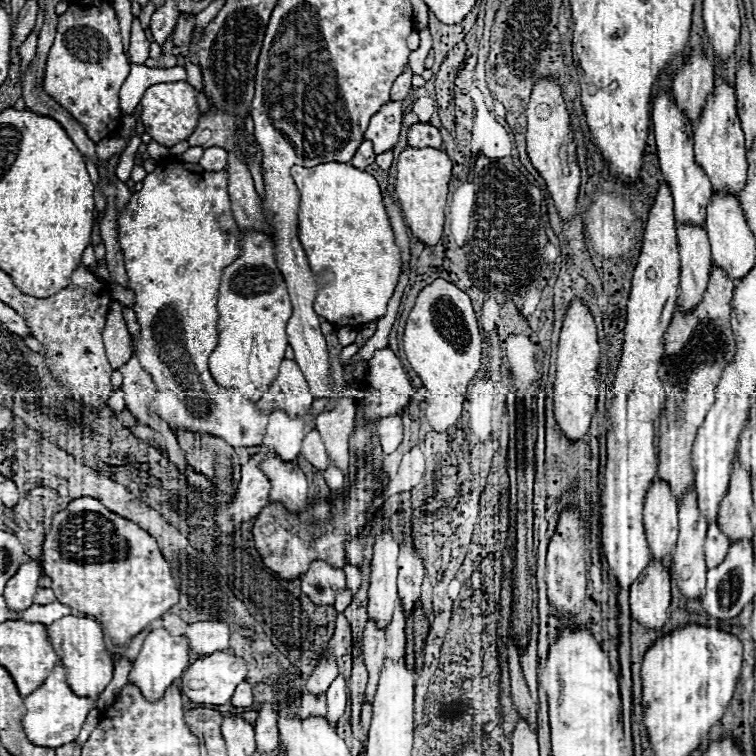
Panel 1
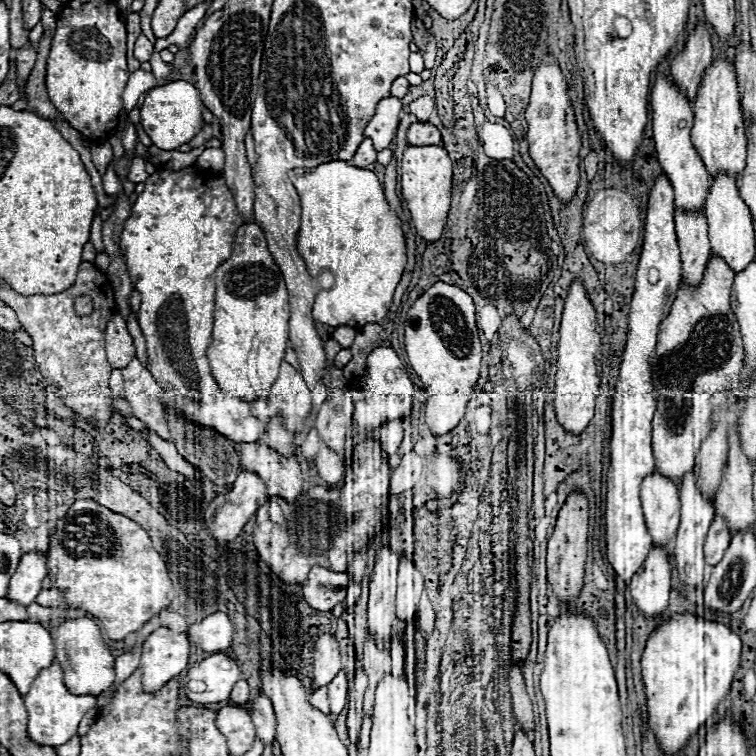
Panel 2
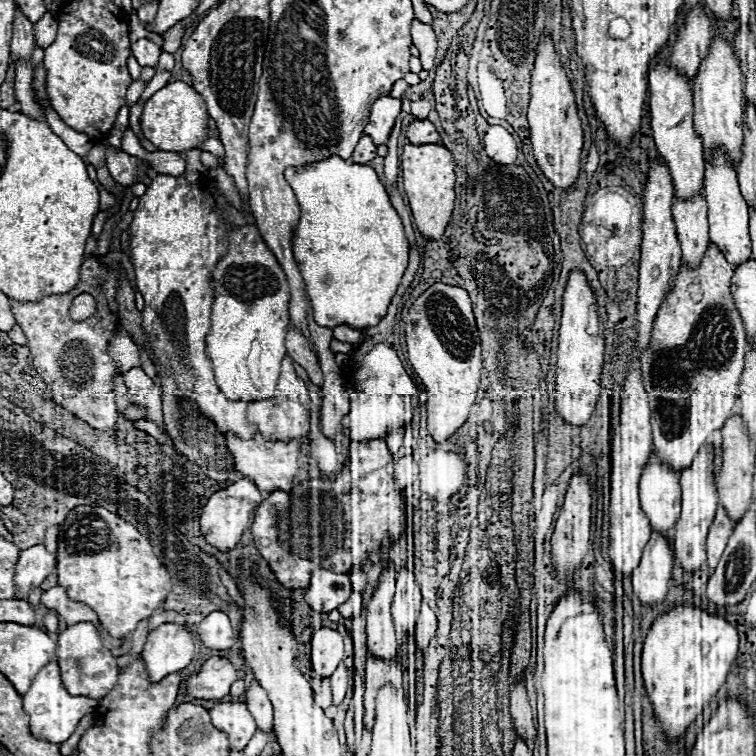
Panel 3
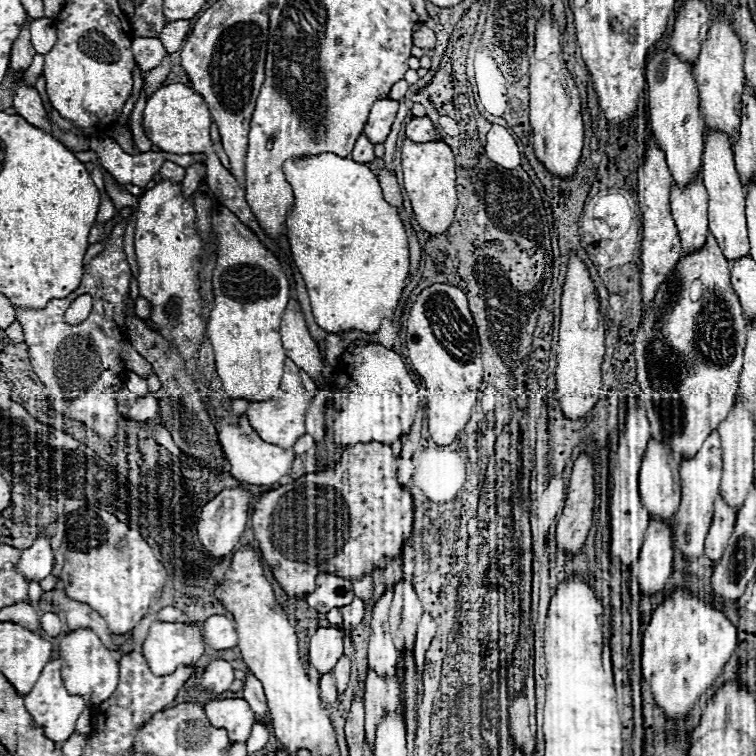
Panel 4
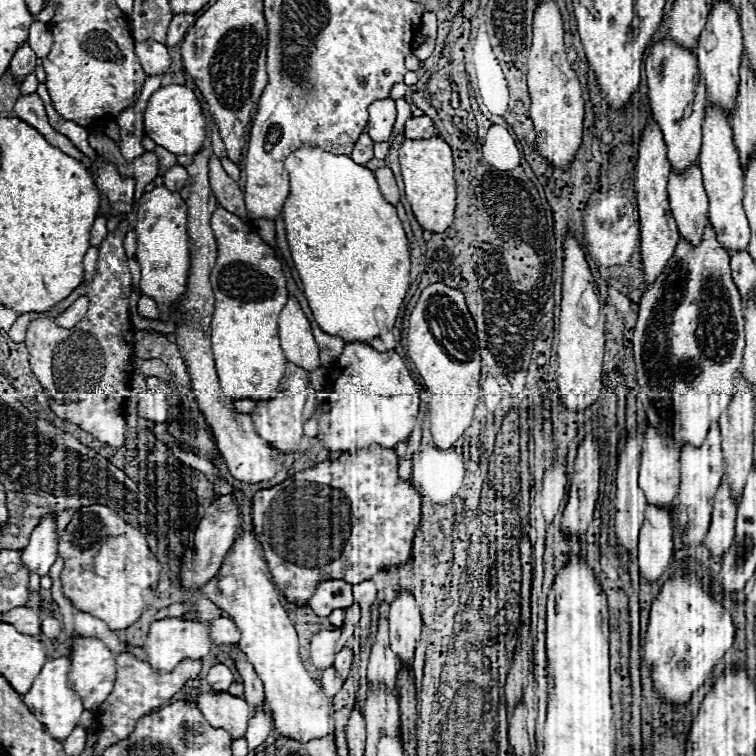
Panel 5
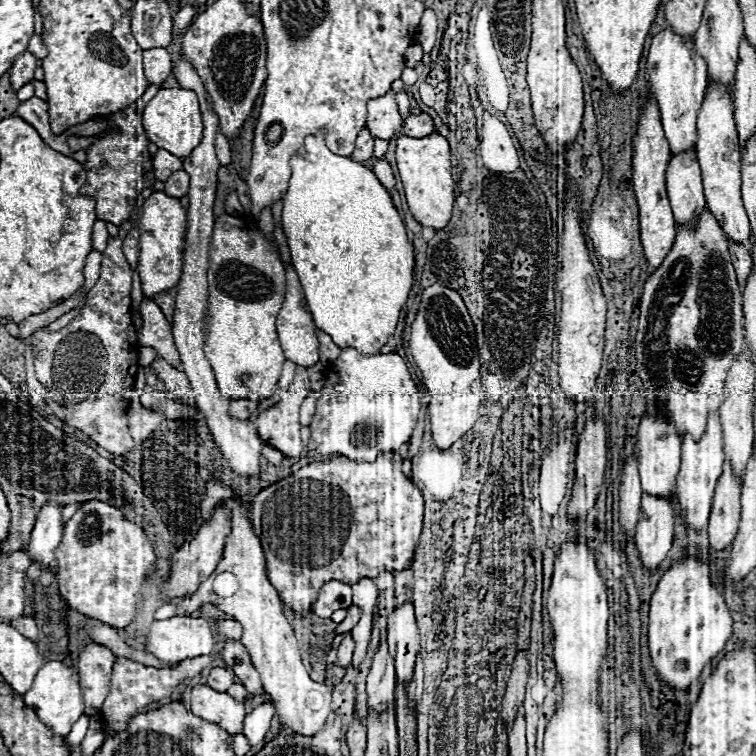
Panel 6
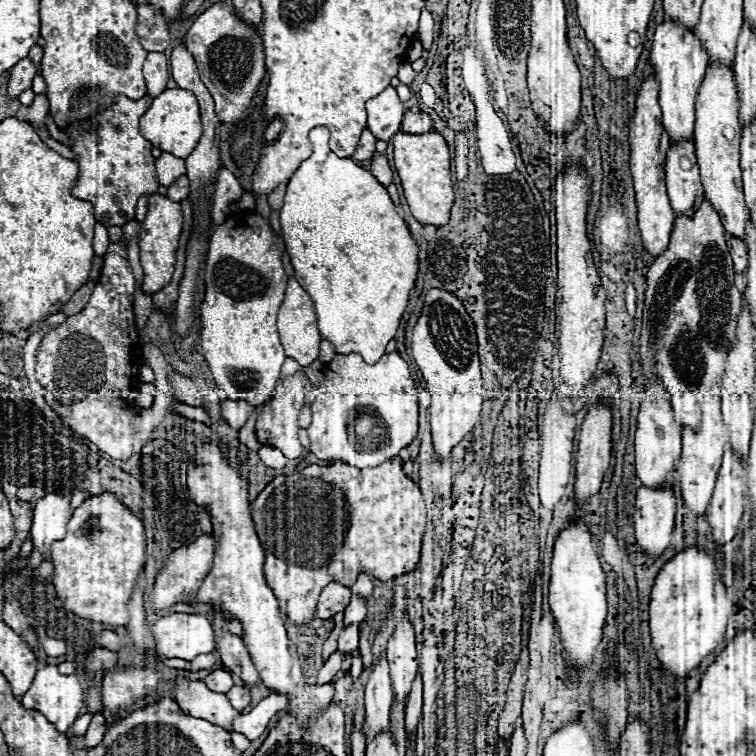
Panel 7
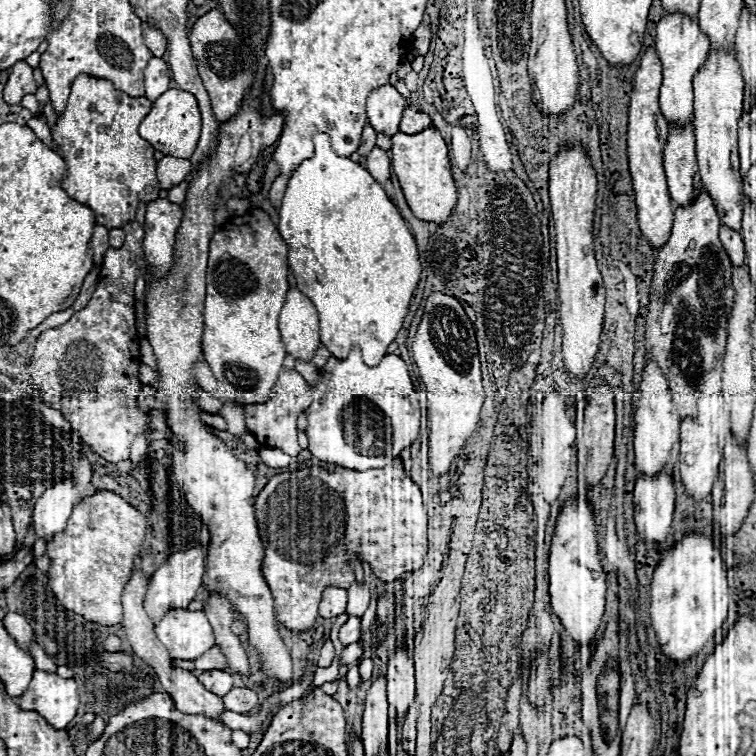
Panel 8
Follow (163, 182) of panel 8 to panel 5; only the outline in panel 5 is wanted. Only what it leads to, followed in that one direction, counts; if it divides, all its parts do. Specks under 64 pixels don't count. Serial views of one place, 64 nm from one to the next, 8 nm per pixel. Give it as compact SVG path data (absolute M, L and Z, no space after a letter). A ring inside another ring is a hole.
M156 146L154 154L156 154L156 158L158 158L158 176L164 176L164 174L166 174L166 170L170 170L172 166L178 166L176 156L174 156L174 154L170 154L168 150L164 150L164 148Z

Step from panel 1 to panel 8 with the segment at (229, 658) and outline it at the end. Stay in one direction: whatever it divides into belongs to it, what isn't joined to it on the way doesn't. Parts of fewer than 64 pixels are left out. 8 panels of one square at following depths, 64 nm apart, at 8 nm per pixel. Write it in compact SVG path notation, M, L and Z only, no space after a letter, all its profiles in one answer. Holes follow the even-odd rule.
M206 670L198 676L202 686L216 696L226 696L232 688L232 676L222 670Z

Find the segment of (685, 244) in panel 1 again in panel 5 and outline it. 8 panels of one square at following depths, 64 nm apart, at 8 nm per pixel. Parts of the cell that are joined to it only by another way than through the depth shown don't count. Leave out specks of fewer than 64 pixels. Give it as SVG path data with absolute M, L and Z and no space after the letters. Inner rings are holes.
M696 164L684 172L672 170L668 176L668 198L680 234L692 244L698 244L708 218L708 198Z

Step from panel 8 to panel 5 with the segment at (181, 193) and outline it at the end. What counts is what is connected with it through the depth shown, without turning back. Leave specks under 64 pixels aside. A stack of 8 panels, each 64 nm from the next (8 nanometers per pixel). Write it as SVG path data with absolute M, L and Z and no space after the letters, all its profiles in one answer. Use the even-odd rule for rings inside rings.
M174 166L174 168L166 170L164 186L170 192L180 192L184 186L188 186L188 172L186 172L186 168L184 166Z

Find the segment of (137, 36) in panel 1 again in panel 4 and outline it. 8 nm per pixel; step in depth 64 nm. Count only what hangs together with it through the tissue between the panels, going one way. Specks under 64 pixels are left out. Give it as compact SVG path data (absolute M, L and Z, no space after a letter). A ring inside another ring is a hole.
M134 38L132 52L142 72L150 72L154 66L160 66L168 54L158 38Z

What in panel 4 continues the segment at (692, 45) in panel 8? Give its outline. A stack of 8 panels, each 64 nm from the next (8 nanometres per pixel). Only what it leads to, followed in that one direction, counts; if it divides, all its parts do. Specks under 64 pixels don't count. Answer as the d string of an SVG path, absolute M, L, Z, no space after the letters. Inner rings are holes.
M656 50L646 62L646 88L654 136L666 154L666 162L674 180L680 186L686 186L694 176L700 174L704 150L704 120L692 66L682 62L682 58L678 58L672 50Z

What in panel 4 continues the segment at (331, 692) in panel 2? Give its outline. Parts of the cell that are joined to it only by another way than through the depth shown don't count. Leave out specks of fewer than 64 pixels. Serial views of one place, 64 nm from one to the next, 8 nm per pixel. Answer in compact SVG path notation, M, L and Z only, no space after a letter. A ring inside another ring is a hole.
M342 654L342 658L338 658L338 662L334 666L334 680L336 680L338 694L342 694L350 680L350 658L346 654Z

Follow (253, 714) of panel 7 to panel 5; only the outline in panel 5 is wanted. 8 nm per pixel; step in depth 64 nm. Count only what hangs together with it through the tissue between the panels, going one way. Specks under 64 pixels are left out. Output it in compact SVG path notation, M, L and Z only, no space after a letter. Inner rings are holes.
M258 710L250 720L248 720L248 730L246 730L246 740L250 750L254 750L256 746L264 744L264 740L268 738L272 730L272 714L268 710Z

